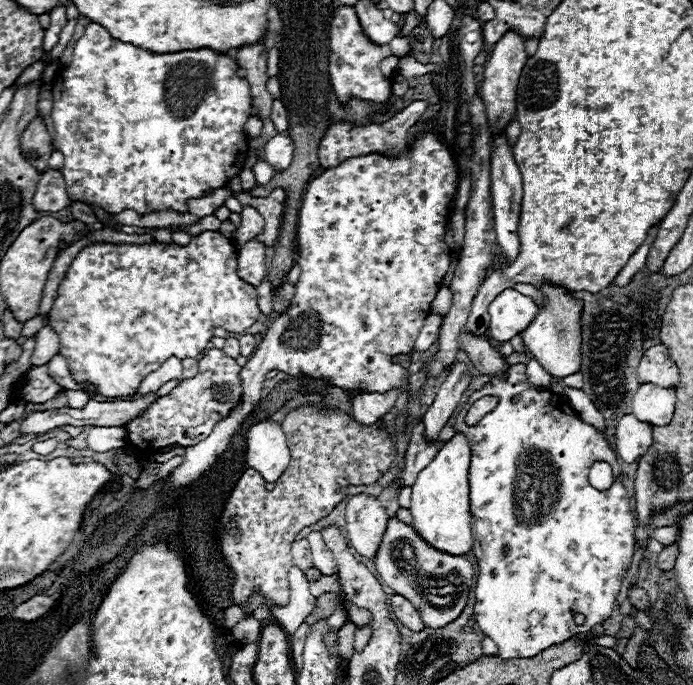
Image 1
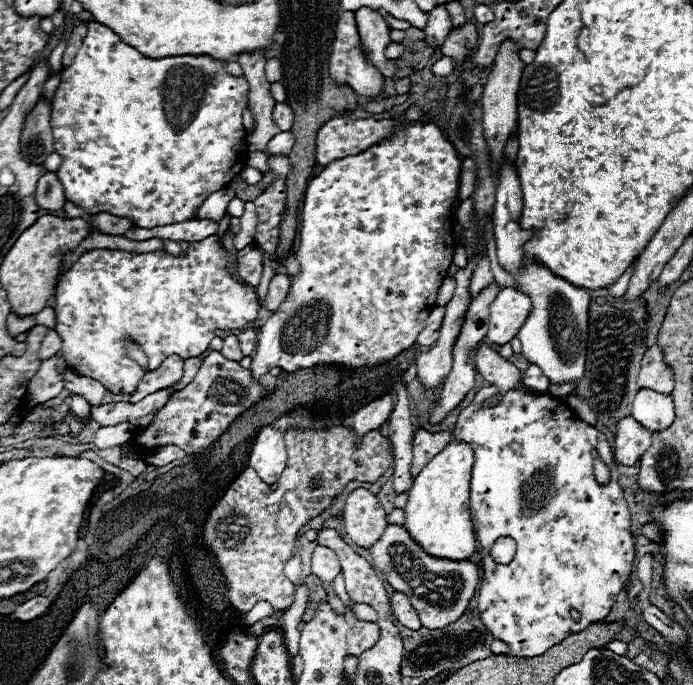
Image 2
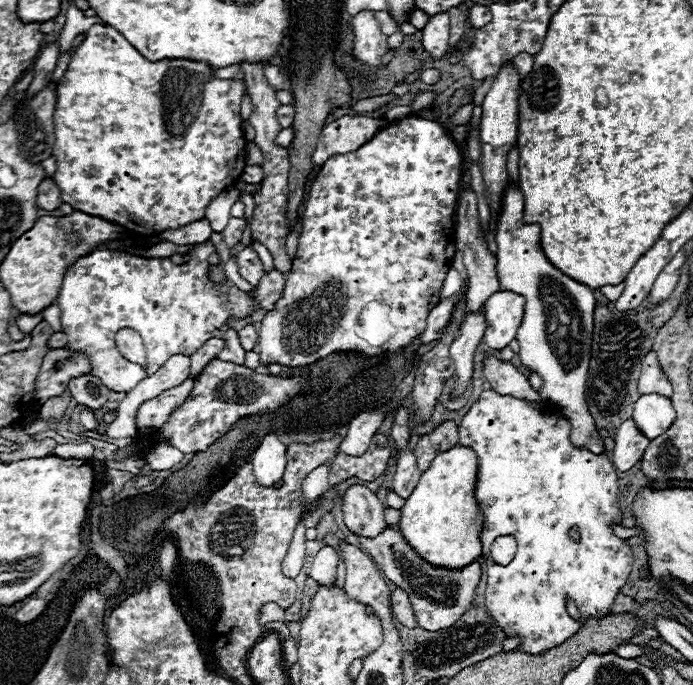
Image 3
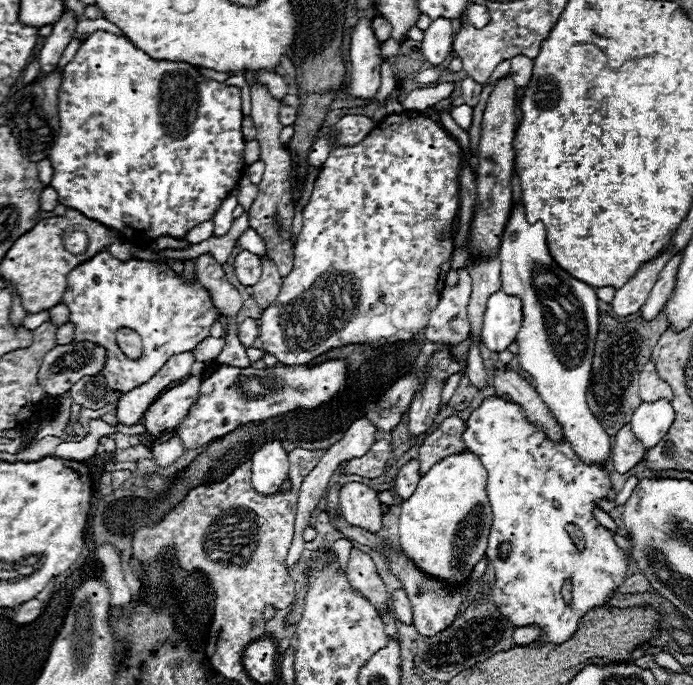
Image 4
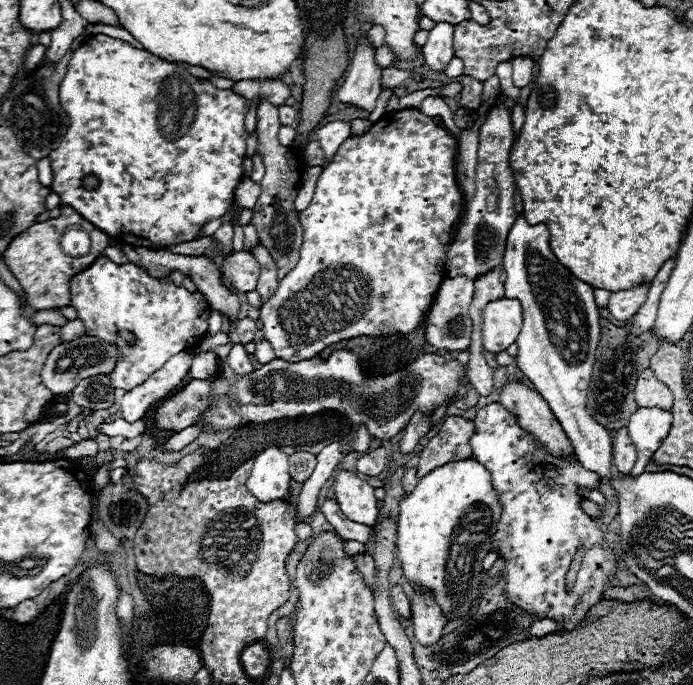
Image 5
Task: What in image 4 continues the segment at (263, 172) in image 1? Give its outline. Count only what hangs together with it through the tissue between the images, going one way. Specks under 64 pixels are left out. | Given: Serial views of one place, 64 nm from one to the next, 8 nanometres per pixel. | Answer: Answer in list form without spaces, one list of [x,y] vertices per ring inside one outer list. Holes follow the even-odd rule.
[[[248,140],[246,142],[246,150],[244,150],[244,160],[246,164],[252,164],[260,158],[260,148],[258,148],[258,142],[256,140]]]

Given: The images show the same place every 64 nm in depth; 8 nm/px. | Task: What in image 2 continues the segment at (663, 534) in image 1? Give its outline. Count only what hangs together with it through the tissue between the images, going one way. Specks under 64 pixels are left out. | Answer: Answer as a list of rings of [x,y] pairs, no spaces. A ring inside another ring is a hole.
[[[648,523],[644,525],[640,529],[640,534],[655,542],[661,542],[664,538],[662,528],[653,523]]]

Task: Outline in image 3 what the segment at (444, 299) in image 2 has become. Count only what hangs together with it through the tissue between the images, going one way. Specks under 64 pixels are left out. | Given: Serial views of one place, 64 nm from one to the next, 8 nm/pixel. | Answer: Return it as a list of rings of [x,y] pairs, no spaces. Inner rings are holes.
[[[450,268],[448,274],[446,274],[446,278],[444,278],[444,286],[442,286],[442,290],[440,290],[440,296],[442,296],[442,298],[452,296],[454,292],[460,290],[460,284],[462,284],[460,274],[458,274],[454,268]]]

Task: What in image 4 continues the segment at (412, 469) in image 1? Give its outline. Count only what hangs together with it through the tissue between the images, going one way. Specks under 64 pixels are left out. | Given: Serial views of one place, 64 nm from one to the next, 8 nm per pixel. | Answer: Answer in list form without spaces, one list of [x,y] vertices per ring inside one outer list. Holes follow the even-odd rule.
[[[448,416],[430,436],[424,440],[424,444],[418,450],[418,462],[420,462],[420,474],[426,474],[436,462],[440,462],[446,456],[460,454],[466,450],[462,434],[466,430],[466,422],[458,416]]]

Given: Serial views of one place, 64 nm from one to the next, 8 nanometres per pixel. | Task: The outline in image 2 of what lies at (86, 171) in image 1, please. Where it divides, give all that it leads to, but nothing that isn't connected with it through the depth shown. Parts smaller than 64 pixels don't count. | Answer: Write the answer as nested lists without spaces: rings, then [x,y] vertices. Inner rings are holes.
[[[100,22],[88,24],[88,34],[82,40],[82,46],[76,52],[76,58],[70,66],[62,70],[60,86],[52,100],[52,132],[54,132],[54,152],[62,156],[62,164],[58,168],[58,178],[64,186],[66,200],[84,208],[88,214],[112,214],[120,218],[128,218],[136,228],[156,228],[168,226],[184,220],[194,220],[200,204],[216,190],[226,188],[234,176],[238,176],[246,168],[246,128],[242,126],[242,110],[248,104],[248,82],[240,76],[228,76],[224,72],[226,62],[212,60],[210,56],[166,56],[158,60],[150,60],[142,56],[136,48],[122,42],[118,34],[114,34],[108,26]]]

